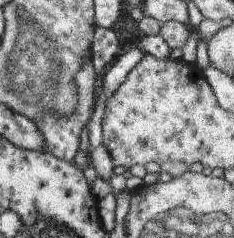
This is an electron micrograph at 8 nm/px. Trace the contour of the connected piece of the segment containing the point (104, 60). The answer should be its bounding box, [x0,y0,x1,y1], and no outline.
[90,26,119,102]

